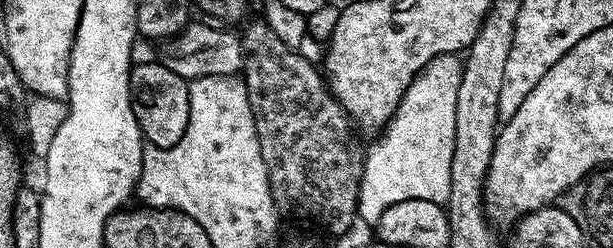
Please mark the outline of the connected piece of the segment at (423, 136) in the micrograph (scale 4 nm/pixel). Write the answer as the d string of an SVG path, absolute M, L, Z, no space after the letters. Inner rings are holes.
M444 54L431 60L413 78L379 141L363 158L357 213L375 226L383 212L404 200L431 200L446 205L450 196L451 157L454 156L455 104L462 76L462 59Z

